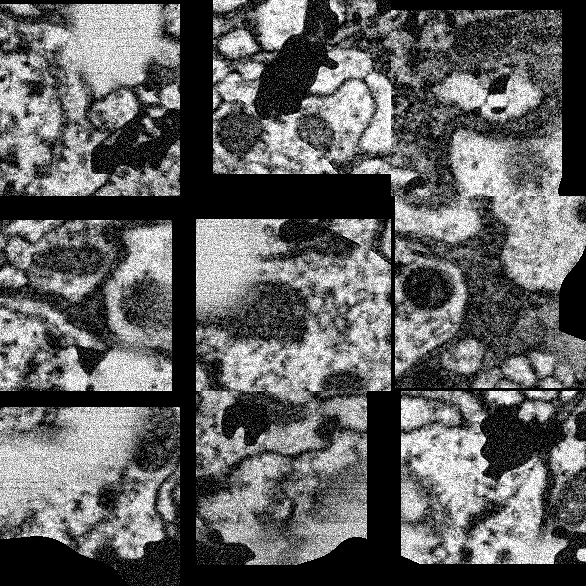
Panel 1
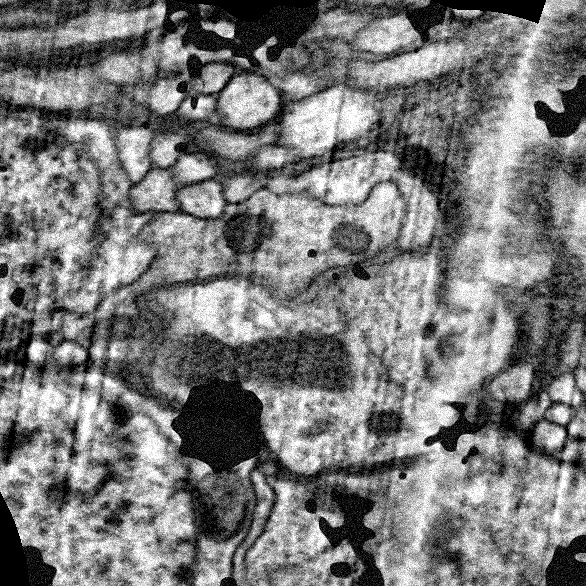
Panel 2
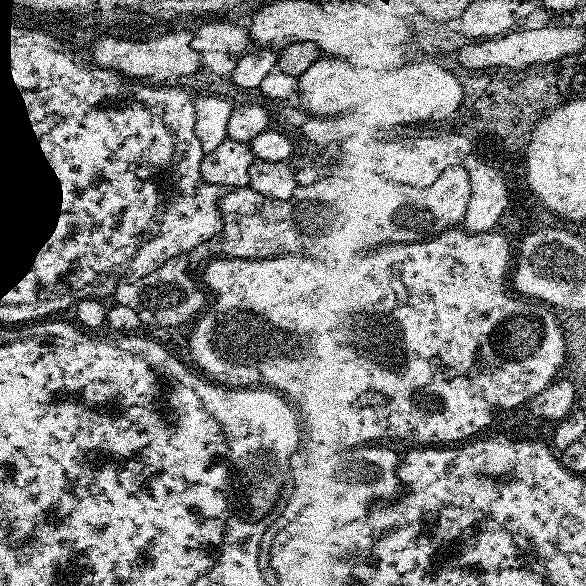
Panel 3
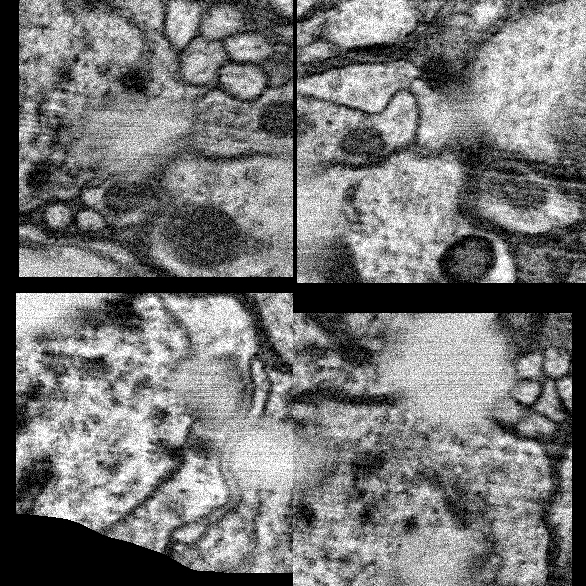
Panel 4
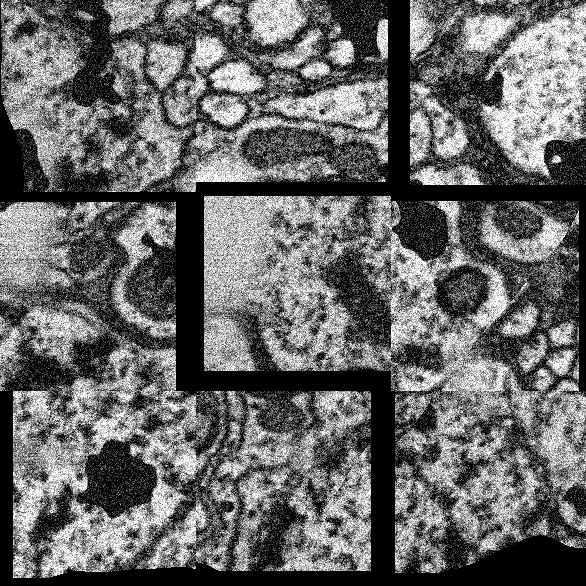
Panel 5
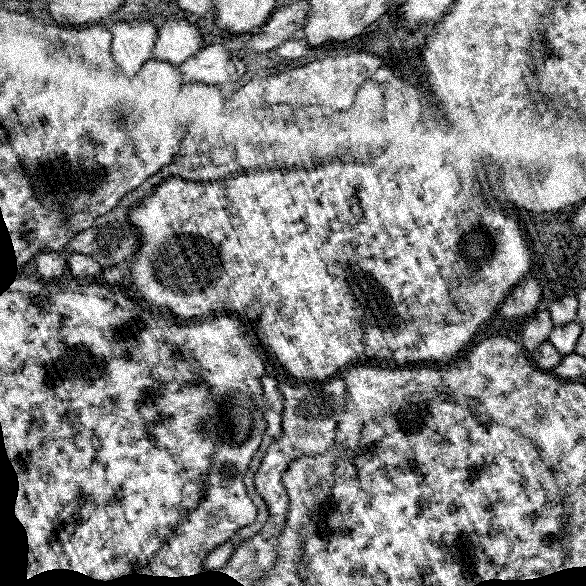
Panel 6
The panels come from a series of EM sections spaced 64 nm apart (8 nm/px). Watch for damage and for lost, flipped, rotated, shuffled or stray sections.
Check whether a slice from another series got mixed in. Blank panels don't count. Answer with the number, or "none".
none

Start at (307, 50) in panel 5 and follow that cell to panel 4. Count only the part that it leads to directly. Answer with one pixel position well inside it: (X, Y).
(311, 30)

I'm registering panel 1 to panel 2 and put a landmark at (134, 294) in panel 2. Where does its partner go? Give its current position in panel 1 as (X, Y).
(81, 226)

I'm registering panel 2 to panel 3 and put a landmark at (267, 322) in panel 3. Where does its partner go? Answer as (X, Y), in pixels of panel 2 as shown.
(214, 342)

